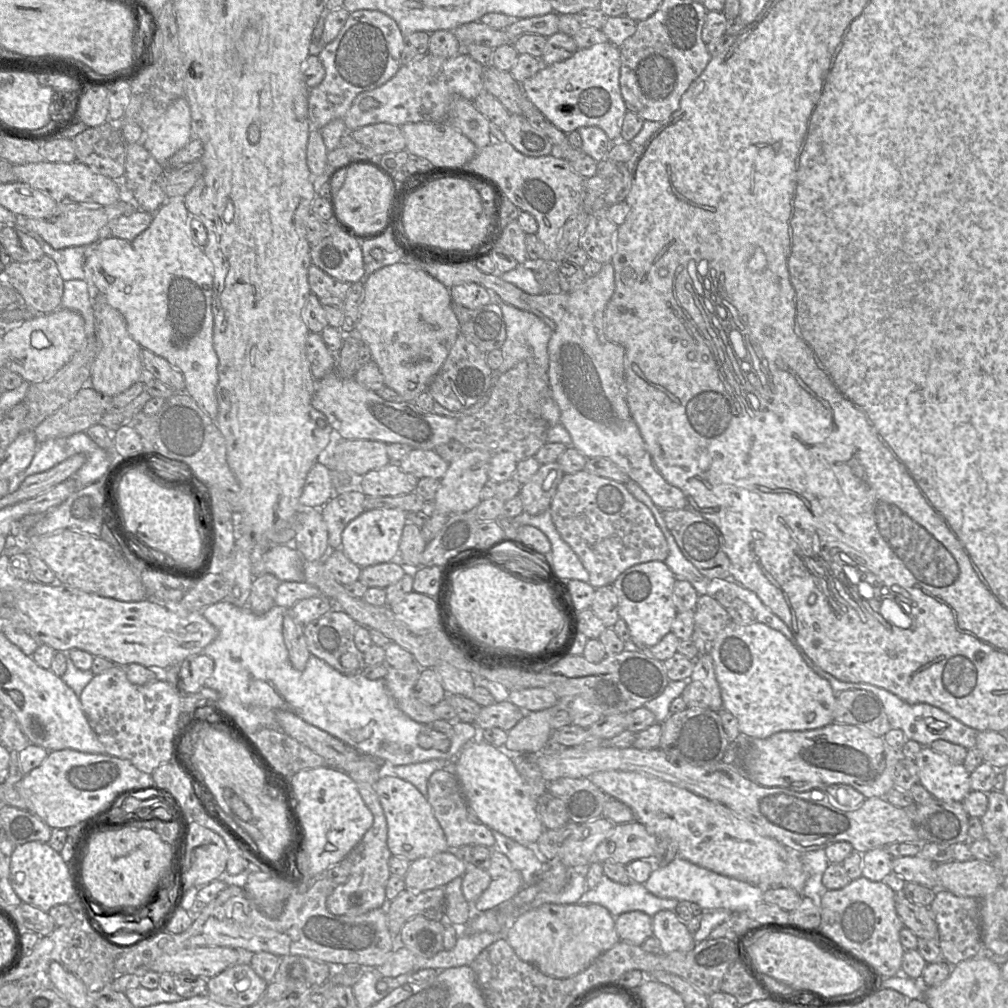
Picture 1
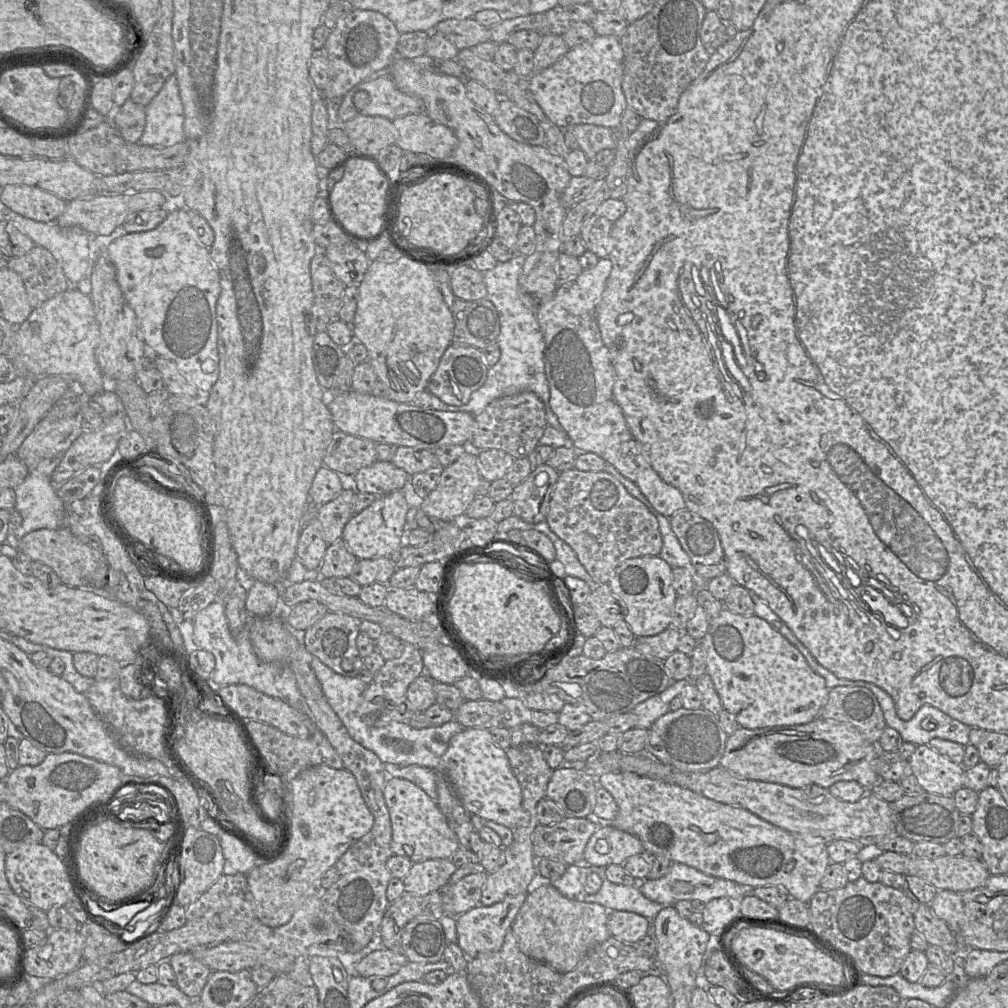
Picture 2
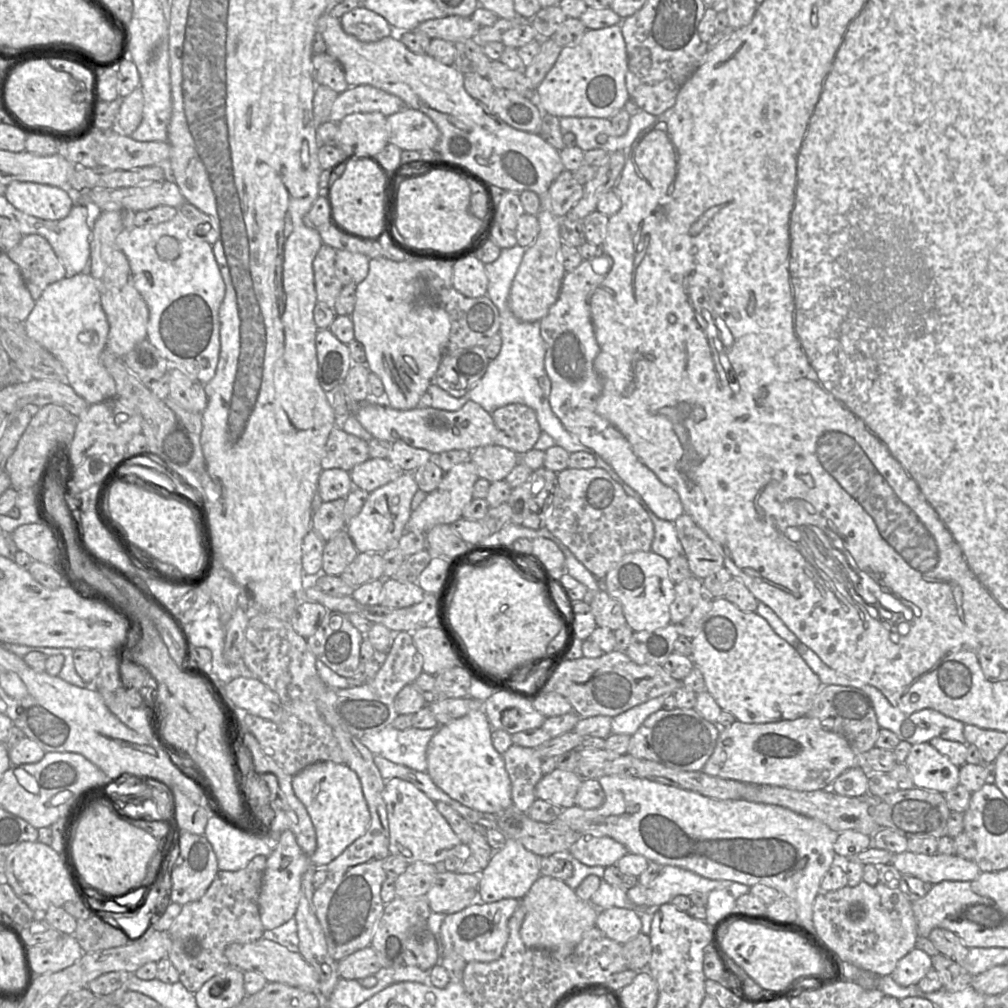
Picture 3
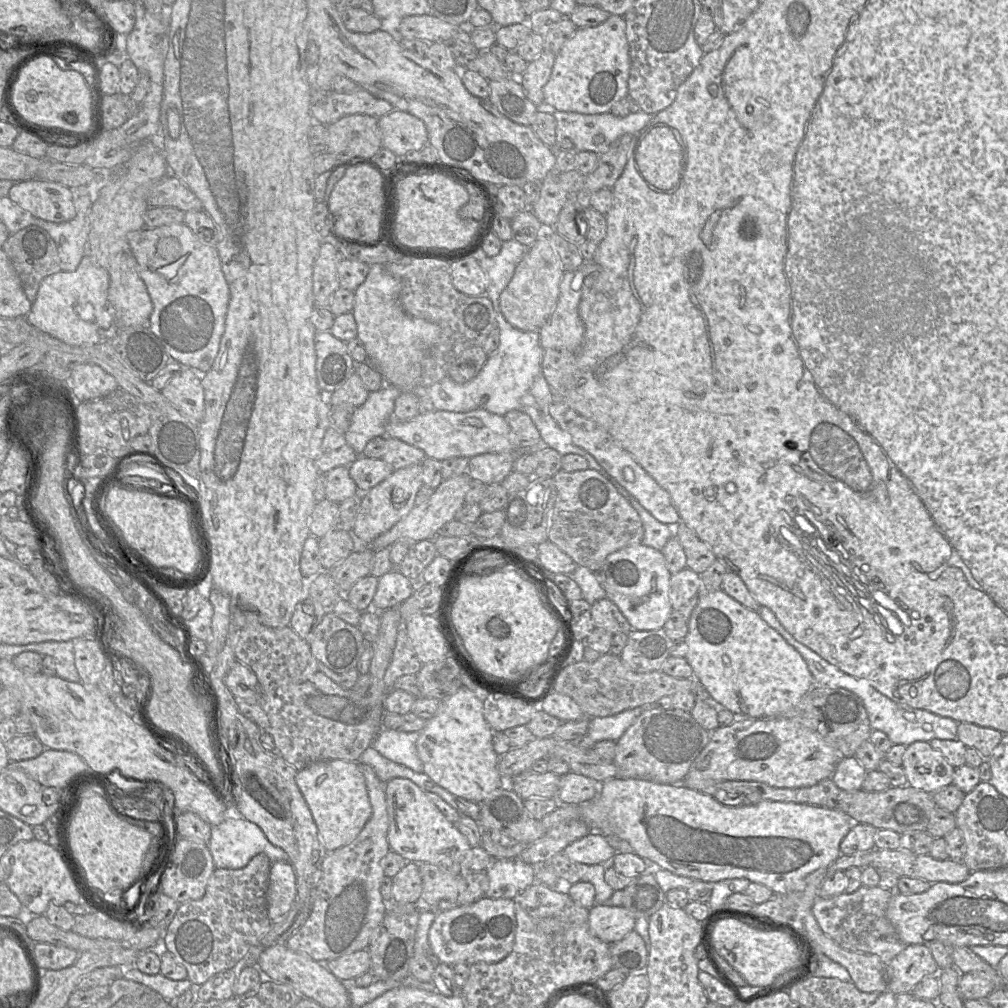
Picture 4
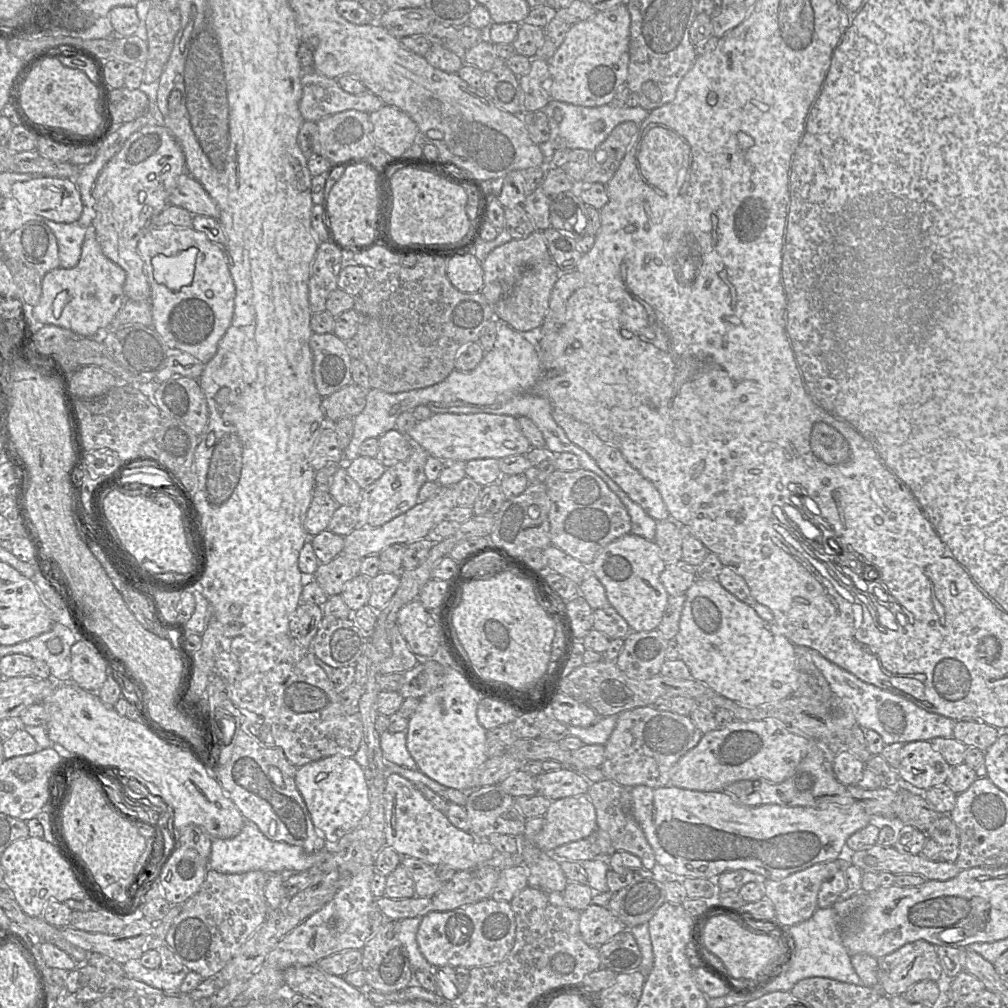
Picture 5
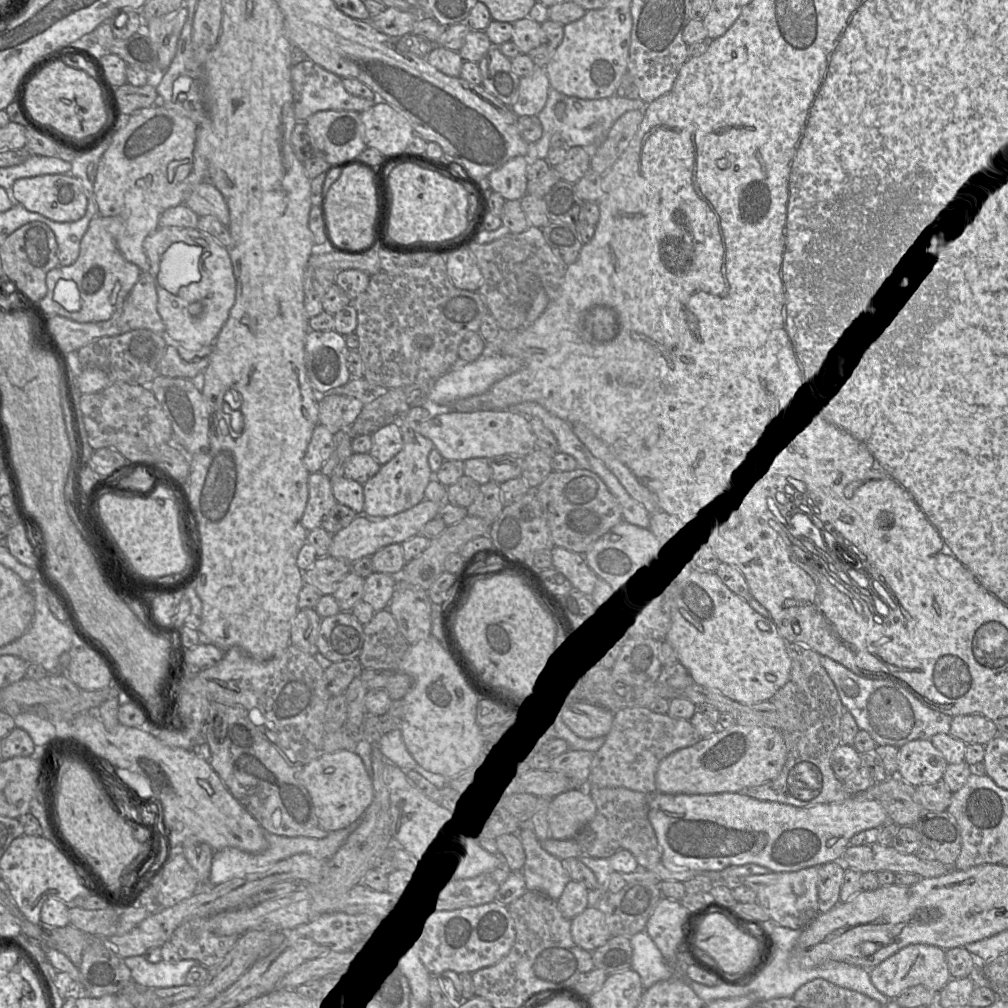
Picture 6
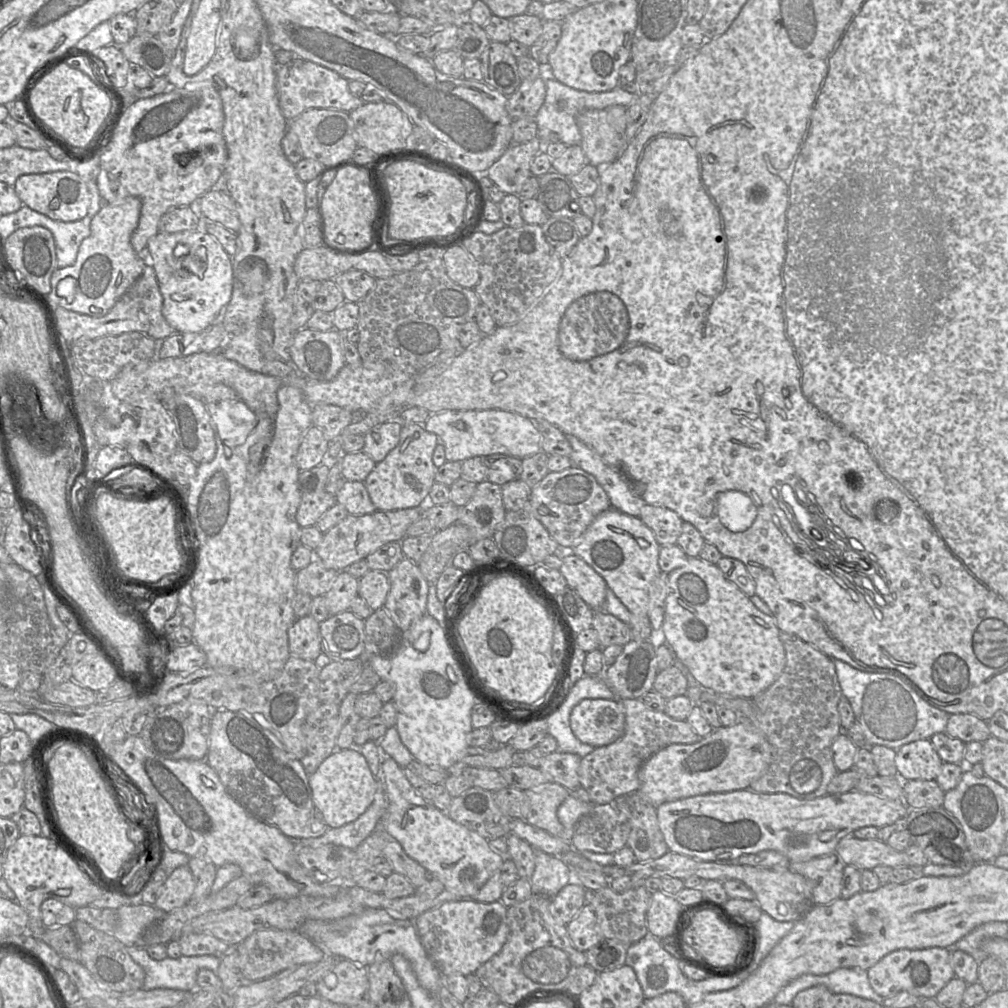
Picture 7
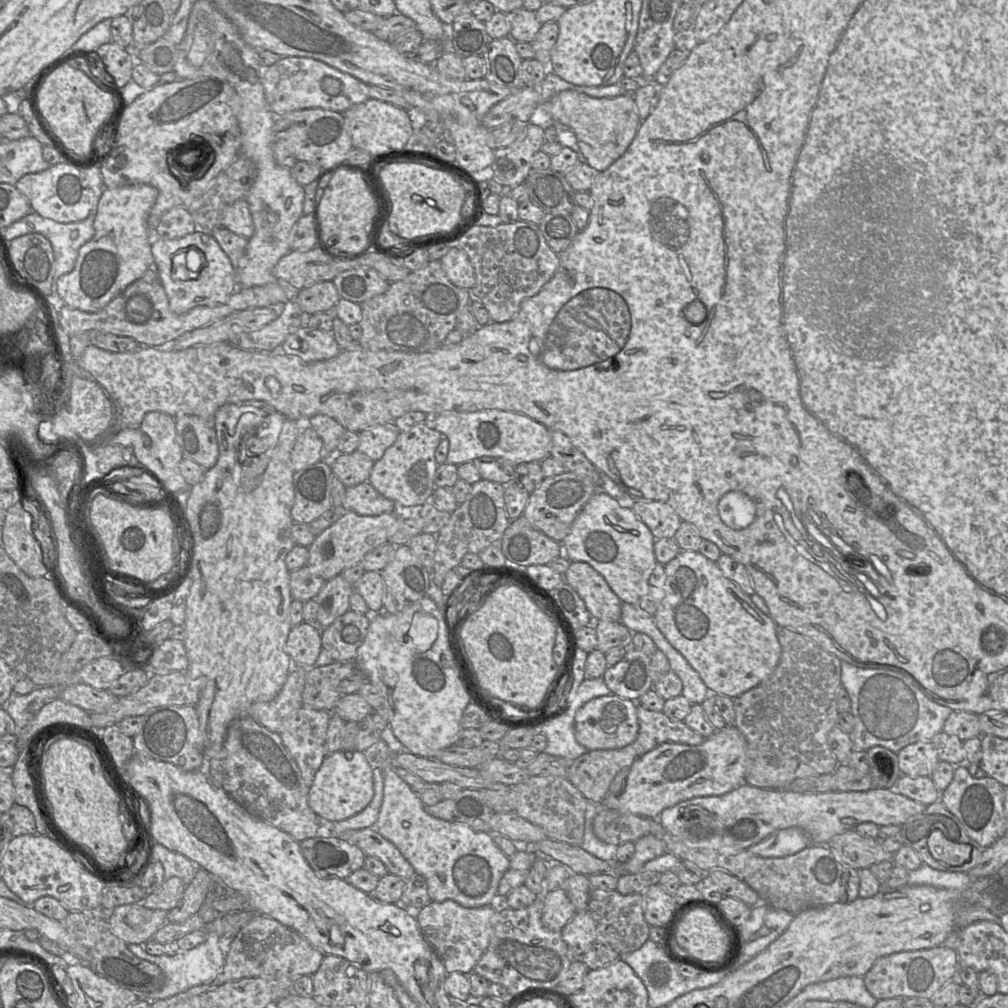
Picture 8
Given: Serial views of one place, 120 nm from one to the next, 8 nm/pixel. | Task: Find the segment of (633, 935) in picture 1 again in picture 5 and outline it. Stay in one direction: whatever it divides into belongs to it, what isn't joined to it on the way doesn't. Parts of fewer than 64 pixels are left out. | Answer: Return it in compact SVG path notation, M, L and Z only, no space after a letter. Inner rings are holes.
M590 904L580 913L579 930L591 946L601 946L626 930L624 923L607 907Z

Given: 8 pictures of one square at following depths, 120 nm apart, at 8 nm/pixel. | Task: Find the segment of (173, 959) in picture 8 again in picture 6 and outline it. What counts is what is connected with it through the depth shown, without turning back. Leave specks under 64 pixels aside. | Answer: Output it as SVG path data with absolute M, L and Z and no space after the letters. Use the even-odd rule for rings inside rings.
M132 956L124 959L130 969L132 980L149 988L167 988L186 985L188 972L201 965L197 960L181 959L176 963L161 960L148 962L144 956Z

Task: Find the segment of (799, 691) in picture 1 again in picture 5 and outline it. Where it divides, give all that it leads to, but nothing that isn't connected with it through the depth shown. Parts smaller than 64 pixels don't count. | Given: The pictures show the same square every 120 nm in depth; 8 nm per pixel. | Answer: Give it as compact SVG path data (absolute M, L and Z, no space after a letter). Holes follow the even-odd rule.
M697 578L685 595L675 640L679 646L679 659L686 664L693 679L719 695L748 706L778 702L794 693L798 682L795 645L781 634L775 623L759 617L751 606L727 591L717 579Z

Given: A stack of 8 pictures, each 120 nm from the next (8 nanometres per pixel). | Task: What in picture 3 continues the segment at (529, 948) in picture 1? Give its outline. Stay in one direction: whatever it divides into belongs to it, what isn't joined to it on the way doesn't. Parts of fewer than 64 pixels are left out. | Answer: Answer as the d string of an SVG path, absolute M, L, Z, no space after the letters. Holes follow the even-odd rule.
M540 875L521 901L525 907L525 918L520 929L523 943L529 948L547 950L558 960L570 956L583 934L596 927L599 909L590 901L580 899L563 880Z

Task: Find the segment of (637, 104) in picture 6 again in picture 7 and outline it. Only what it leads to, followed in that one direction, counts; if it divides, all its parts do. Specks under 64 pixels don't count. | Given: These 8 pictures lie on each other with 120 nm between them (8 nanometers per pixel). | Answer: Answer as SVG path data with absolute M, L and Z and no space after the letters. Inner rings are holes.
M555 78L546 79L545 84L546 97L544 103L535 116L537 137L540 142L540 152L543 148L546 148L551 144L549 143L549 136L551 133L557 133L560 142L567 146L580 145L582 135L576 124L576 117L580 112L589 109L605 109L614 105L628 107L639 97L638 93L628 93L620 86L605 92L586 92L566 86Z

